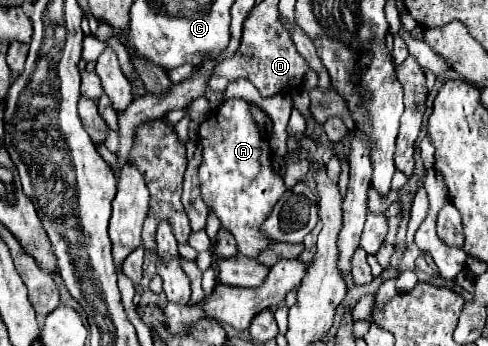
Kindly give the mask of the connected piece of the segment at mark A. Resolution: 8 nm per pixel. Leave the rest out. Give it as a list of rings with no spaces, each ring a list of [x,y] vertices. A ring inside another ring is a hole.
[[[244,99],[224,101],[200,125],[198,135],[202,145],[202,165],[198,169],[202,197],[220,217],[224,229],[234,235],[240,245],[240,253],[246,257],[258,257],[260,251],[272,245],[260,227],[272,213],[278,199],[286,193],[282,177],[272,167],[270,143],[260,133],[260,127],[252,117],[250,103]]]

